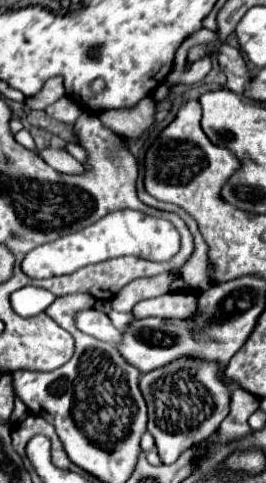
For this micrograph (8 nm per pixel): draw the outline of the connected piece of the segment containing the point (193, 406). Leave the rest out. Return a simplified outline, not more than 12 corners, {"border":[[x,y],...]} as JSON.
{"border":[[183,359],[141,377],[163,465],[229,413],[217,365]]}

